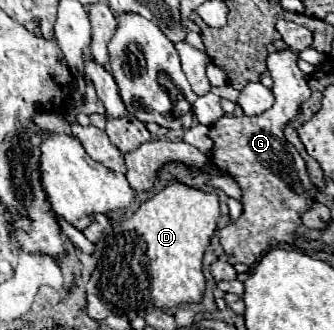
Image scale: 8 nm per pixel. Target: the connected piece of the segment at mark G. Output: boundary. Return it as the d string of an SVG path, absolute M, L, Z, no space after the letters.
M277 21L277 31L291 49L275 51L267 57L267 69L273 79L273 107L257 117L223 115L221 119L217 119L217 123L209 127L209 137L213 139L211 163L231 175L243 191L241 217L219 231L223 251L231 265L253 265L259 255L271 245L295 245L295 233L301 227L301 215L311 209L317 195L317 187L307 173L303 157L283 137L283 129L289 121L297 117L301 103L307 101L311 95L307 77L297 67L299 57L295 55L295 51L311 47L313 35L305 27L287 21Z

